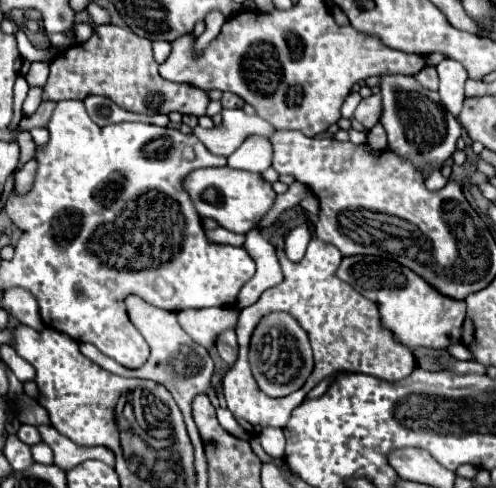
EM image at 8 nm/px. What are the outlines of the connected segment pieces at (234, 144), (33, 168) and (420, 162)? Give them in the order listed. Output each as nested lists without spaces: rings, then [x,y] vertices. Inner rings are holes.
[[[223,109],[221,115],[221,125],[215,125],[213,129],[203,129],[197,125],[193,129],[193,135],[197,135],[197,139],[215,155],[229,157],[249,135],[257,133],[263,137],[271,137],[271,133],[277,131],[261,117],[245,115],[243,109]]]
[[[31,159],[29,162],[25,163],[20,170],[19,173],[19,180],[18,180],[18,172],[15,175],[14,178],[14,190],[18,194],[26,194],[32,187],[34,182],[34,176],[37,171],[37,161],[35,159]],[[19,185],[23,187],[29,187],[29,188],[18,188]]]
[[[407,75],[381,77],[379,87],[383,97],[381,123],[385,125],[389,147],[399,157],[411,161],[417,169],[425,173],[427,165],[437,167],[453,155],[463,127],[451,113],[447,113],[447,107],[441,103],[437,91],[421,87],[413,77]]]

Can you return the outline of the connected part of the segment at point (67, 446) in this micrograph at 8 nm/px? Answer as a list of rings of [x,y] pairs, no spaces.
[[[41,425],[39,433],[41,433],[43,441],[53,449],[55,465],[61,467],[63,471],[67,471],[67,469],[71,469],[71,467],[75,467],[75,465],[79,465],[79,463],[88,459],[100,460],[111,467],[115,465],[113,452],[105,447],[79,447],[71,439],[67,439],[65,435],[61,435],[51,425]]]

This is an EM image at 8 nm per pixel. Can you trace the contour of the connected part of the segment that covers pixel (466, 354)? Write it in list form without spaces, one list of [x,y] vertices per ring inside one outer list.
[[[451,344],[447,351],[456,359],[467,361],[467,360],[474,360],[473,355],[471,355],[470,351],[464,345],[458,344]]]

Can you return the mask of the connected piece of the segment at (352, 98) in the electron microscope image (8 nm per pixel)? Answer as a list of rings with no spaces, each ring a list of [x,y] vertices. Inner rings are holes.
[[[351,93],[351,95],[345,99],[345,103],[343,103],[343,109],[341,109],[343,117],[353,117],[353,111],[357,109],[359,101],[361,101],[361,95],[359,95],[359,93]]]

